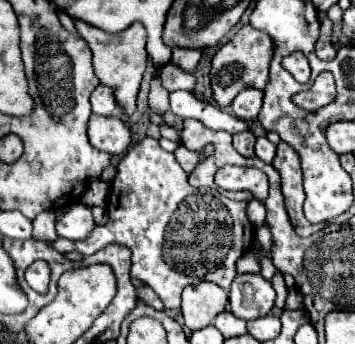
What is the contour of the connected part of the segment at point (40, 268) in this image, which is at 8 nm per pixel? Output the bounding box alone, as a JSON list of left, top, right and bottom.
[29,259,51,293]

